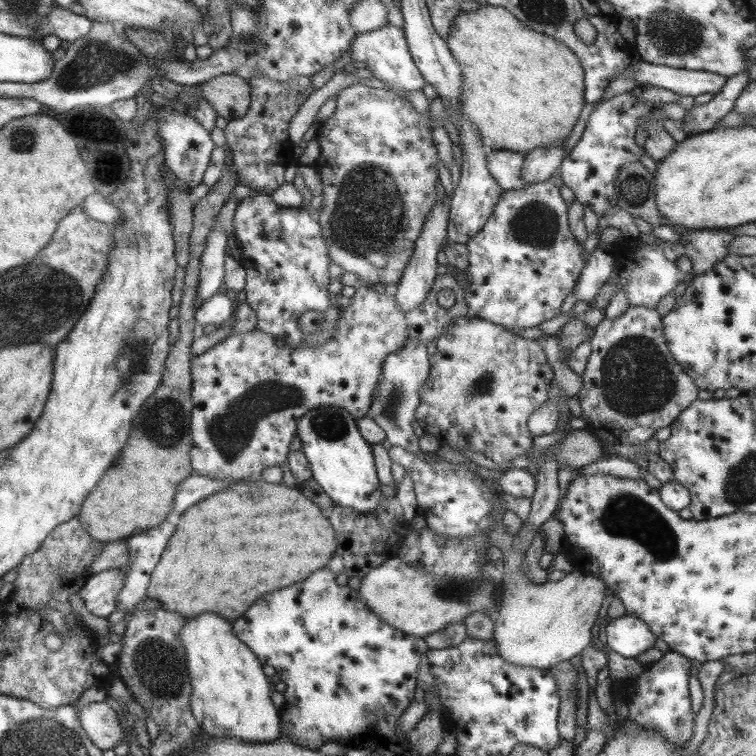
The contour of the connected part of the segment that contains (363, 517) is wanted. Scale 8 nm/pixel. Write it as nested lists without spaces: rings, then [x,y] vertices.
[[[387,492],[380,496],[378,506],[365,514],[352,508],[334,506],[327,520],[331,520],[335,536],[339,536],[339,544],[335,549],[335,556],[331,556],[331,564],[327,564],[331,574],[335,574],[335,577],[337,574],[345,574],[347,578],[361,578],[371,568],[396,556],[407,532],[408,522],[403,519],[401,505],[394,493]]]

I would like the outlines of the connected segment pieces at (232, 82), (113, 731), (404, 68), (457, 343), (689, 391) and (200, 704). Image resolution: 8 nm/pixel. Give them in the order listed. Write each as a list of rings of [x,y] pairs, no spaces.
[[[223,74],[199,84],[203,98],[226,121],[246,114],[250,106],[250,84],[240,76]]]
[[[93,701],[77,705],[78,721],[90,742],[99,750],[113,749],[123,738],[117,714],[107,706],[107,701]]]
[[[385,23],[378,29],[355,34],[351,43],[351,61],[364,62],[377,80],[383,81],[396,95],[404,96],[404,91],[419,90],[424,85],[422,73],[418,71],[410,50],[406,46],[406,37],[402,28]]]
[[[469,315],[459,316],[447,324],[445,332],[436,336],[436,349],[433,354],[428,356],[429,370],[427,378],[417,390],[419,397],[418,405],[414,408],[414,420],[422,428],[424,435],[432,436],[439,442],[441,448],[453,450],[472,450],[481,452],[489,460],[498,464],[501,468],[509,467],[509,460],[516,456],[523,456],[525,451],[531,449],[532,434],[527,430],[527,416],[535,410],[542,402],[548,400],[549,381],[553,379],[552,370],[547,364],[544,352],[540,342],[533,342],[533,339],[517,338],[517,335],[509,334],[509,331],[503,330],[500,326],[491,324],[490,321],[481,320],[479,317],[469,318]]]
[[[629,306],[627,311],[615,320],[603,321],[595,327],[590,338],[590,353],[582,374],[582,386],[577,394],[574,408],[583,418],[588,430],[602,442],[603,458],[621,456],[629,462],[636,462],[636,452],[646,448],[646,442],[653,439],[658,428],[669,426],[685,411],[695,399],[698,388],[671,356],[665,337],[662,336],[662,318],[653,308]]]
[[[213,614],[197,616],[195,620],[187,620],[187,628],[180,630],[180,636],[184,651],[186,652],[186,664],[190,675],[191,684],[194,686],[190,705],[194,717],[199,721],[199,728],[209,737],[225,737],[239,739],[245,743],[271,743],[282,732],[281,720],[277,718],[277,710],[269,700],[269,682],[263,676],[261,662],[255,653],[241,644],[233,634],[231,626]]]

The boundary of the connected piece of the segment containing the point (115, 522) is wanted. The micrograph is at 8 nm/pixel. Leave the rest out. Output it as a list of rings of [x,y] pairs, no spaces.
[[[231,165],[229,169],[224,169],[219,180],[208,190],[208,193],[195,200],[192,208],[192,229],[189,237],[189,261],[187,267],[185,267],[185,284],[182,288],[179,315],[177,316],[179,335],[177,335],[174,346],[171,347],[170,355],[167,356],[165,370],[162,372],[162,380],[158,389],[147,398],[134,416],[133,426],[135,428],[131,428],[131,440],[127,440],[127,448],[123,448],[123,456],[119,456],[119,462],[115,462],[117,470],[115,468],[107,470],[107,476],[105,476],[107,482],[99,480],[99,488],[95,488],[95,492],[91,494],[93,498],[87,496],[87,500],[83,502],[83,512],[79,512],[79,516],[77,516],[79,524],[83,524],[83,528],[87,528],[86,533],[95,540],[103,543],[105,541],[125,540],[127,537],[159,526],[167,518],[167,514],[171,514],[171,506],[174,504],[174,496],[178,492],[179,483],[193,474],[190,460],[190,447],[192,446],[190,412],[193,410],[190,394],[193,387],[193,381],[190,377],[190,360],[193,356],[190,353],[190,345],[193,341],[192,333],[195,326],[194,313],[197,311],[193,307],[193,303],[195,302],[195,296],[198,296],[199,260],[201,254],[205,251],[206,238],[212,226],[214,226],[215,216],[219,214],[221,206],[226,203],[228,196],[231,194],[232,186],[237,182],[236,174]]]

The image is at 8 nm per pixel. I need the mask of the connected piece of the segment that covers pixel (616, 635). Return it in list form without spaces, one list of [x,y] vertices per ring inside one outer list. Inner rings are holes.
[[[625,614],[604,623],[607,646],[623,658],[632,659],[643,650],[653,647],[654,633],[633,615]]]

